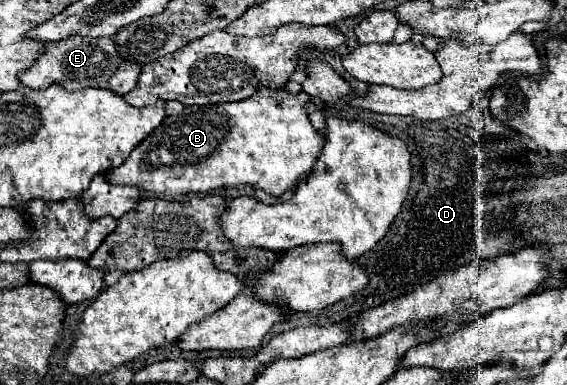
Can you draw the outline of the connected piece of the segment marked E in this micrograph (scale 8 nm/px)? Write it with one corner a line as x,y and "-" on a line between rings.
65,38
61,42
49,42
45,54
25,72
19,74
19,80
33,90
45,90
51,84
61,84
67,90
81,90
87,86
107,86
113,70
123,62
121,54
117,54
117,46
113,38

